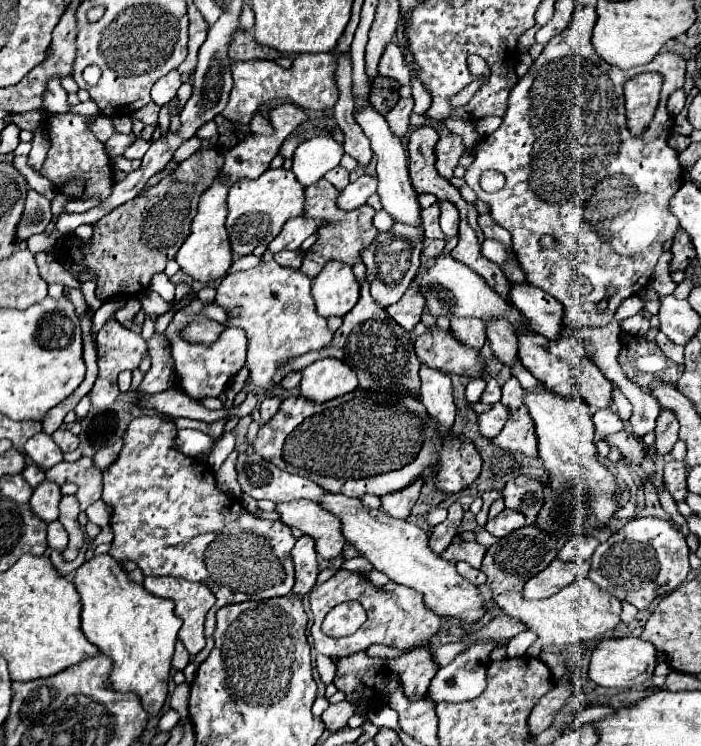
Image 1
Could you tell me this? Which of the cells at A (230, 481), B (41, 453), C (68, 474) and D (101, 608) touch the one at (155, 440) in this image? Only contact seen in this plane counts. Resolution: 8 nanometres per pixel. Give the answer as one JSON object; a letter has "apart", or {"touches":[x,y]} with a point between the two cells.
{"A":{"touches":[222,490]},"B":"apart","C":{"touches":[102,486]},"D":{"touches":[114,558]}}

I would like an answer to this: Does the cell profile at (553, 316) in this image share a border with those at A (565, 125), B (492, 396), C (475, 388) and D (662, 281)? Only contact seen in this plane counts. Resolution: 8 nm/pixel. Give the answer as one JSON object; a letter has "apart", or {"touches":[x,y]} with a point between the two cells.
{"A":{"touches":[551,296]},"B":"apart","C":"apart","D":"apart"}

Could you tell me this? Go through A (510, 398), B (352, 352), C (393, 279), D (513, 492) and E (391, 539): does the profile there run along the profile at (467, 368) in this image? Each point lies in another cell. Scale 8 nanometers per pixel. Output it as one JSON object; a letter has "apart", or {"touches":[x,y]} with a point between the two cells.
{"A":"apart","B":{"touches":[415,352]},"C":"apart","D":"apart","E":"apart"}

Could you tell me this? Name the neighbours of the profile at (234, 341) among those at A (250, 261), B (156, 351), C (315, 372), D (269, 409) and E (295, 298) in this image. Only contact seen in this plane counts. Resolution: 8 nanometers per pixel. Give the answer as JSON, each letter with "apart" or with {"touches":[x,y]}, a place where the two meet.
{"A":"apart","B":{"touches":[171,355]},"C":"apart","D":"apart","E":{"touches":[235,326]}}

